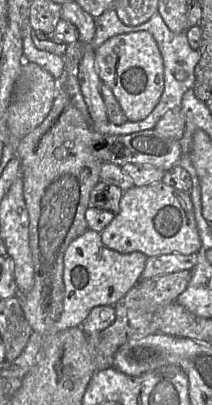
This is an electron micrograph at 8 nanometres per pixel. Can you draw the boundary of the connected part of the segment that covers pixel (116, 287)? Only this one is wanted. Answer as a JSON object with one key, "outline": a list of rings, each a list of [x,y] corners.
{"outline":[[[87,229],[68,246],[64,255],[63,311],[57,321],[59,330],[82,326],[93,308],[114,306],[142,278],[148,257],[141,252],[119,253],[108,249],[99,232]]]}

